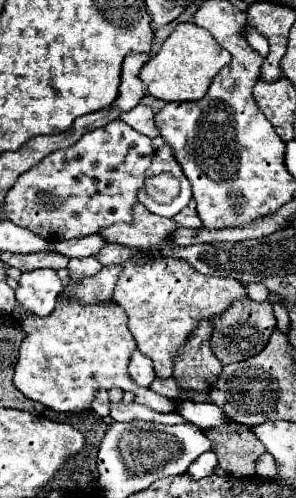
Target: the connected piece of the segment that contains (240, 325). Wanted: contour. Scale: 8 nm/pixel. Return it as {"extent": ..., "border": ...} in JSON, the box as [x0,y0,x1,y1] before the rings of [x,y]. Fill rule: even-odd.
{"extent":[211,302,275,364],"border":[[[253,302],[249,304],[233,304],[225,312],[225,316],[217,316],[217,320],[211,320],[213,324],[213,352],[221,360],[221,364],[233,364],[251,358],[253,354],[261,352],[265,348],[271,330],[275,328],[275,314],[273,306],[269,302]]]}

